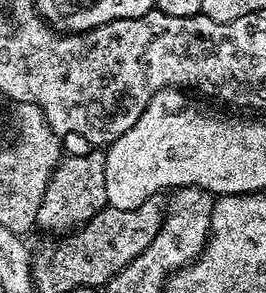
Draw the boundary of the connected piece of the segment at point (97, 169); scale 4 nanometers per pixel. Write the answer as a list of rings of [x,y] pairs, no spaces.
[[[100,149],[89,150],[89,155],[68,155],[56,164],[52,170],[50,181],[46,185],[46,193],[42,197],[42,205],[36,214],[37,224],[44,227],[68,227],[64,229],[76,229],[81,225],[89,223],[99,211],[108,206],[106,201],[106,161],[104,151]]]

